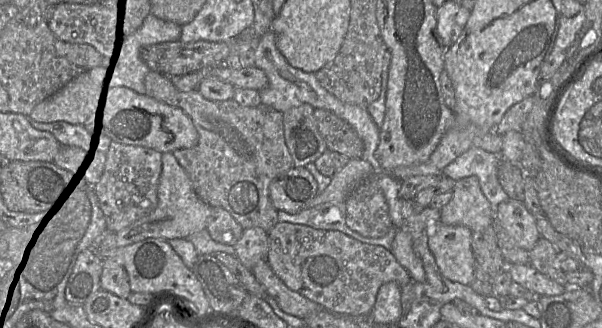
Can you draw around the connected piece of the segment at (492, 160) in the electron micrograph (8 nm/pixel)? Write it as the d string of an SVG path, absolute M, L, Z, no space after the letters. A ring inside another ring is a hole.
M473 146L448 164L442 175L455 181L477 177L484 196L496 210L501 202L510 200L498 180L499 156Z

